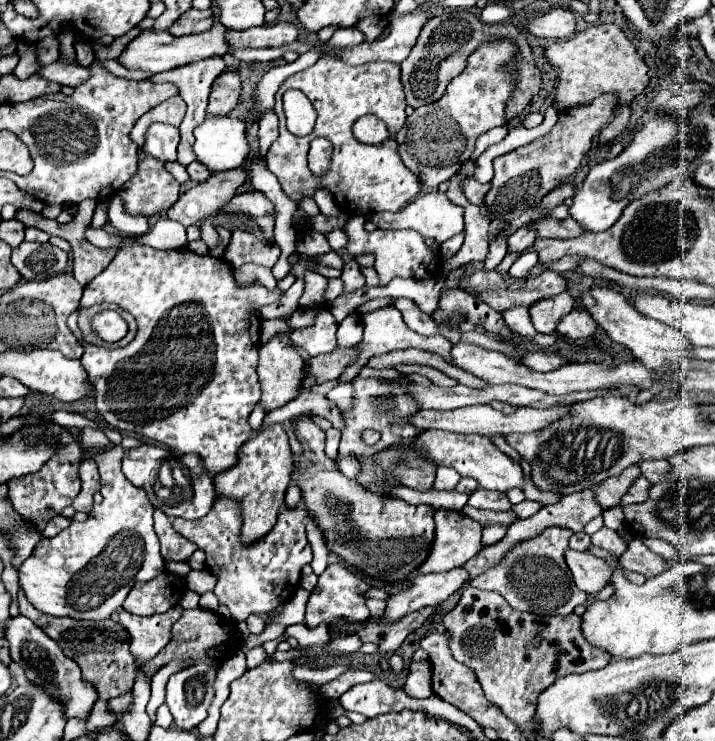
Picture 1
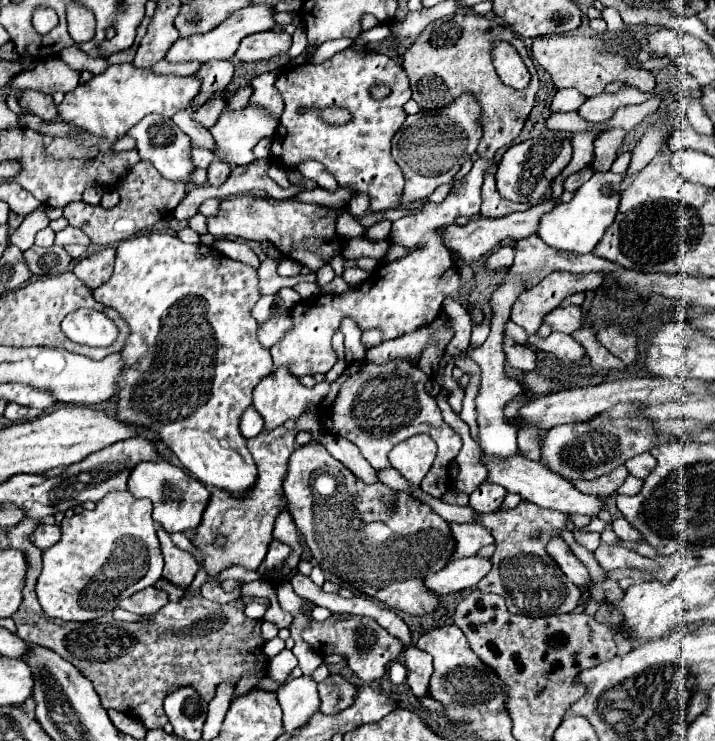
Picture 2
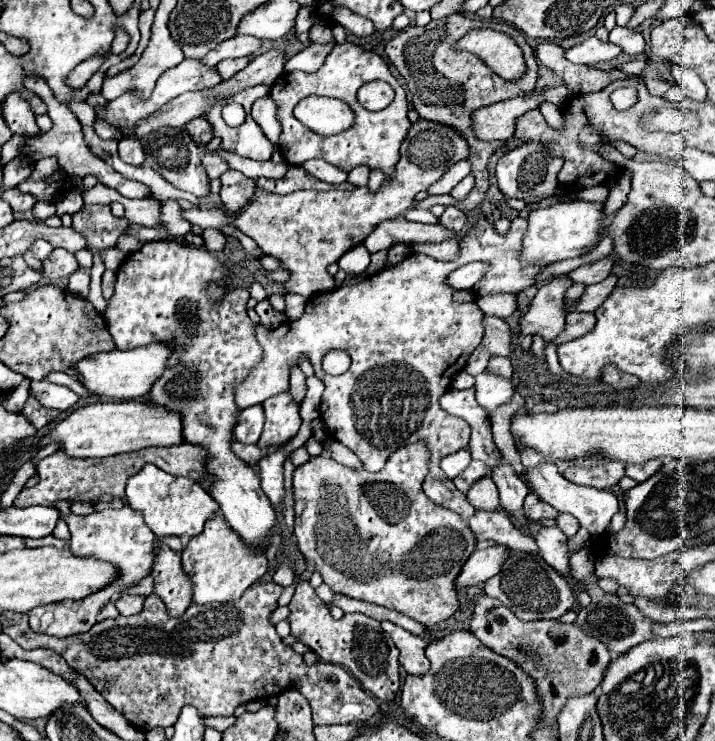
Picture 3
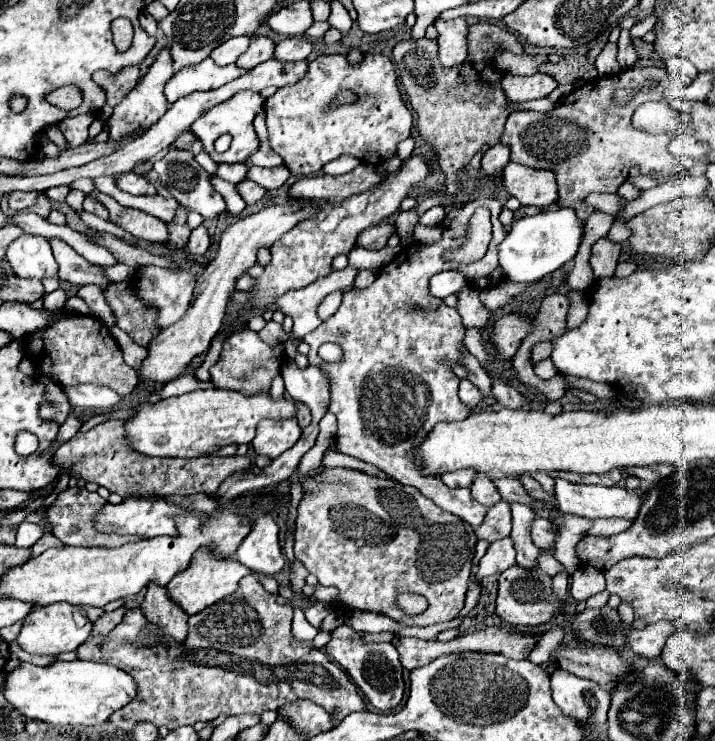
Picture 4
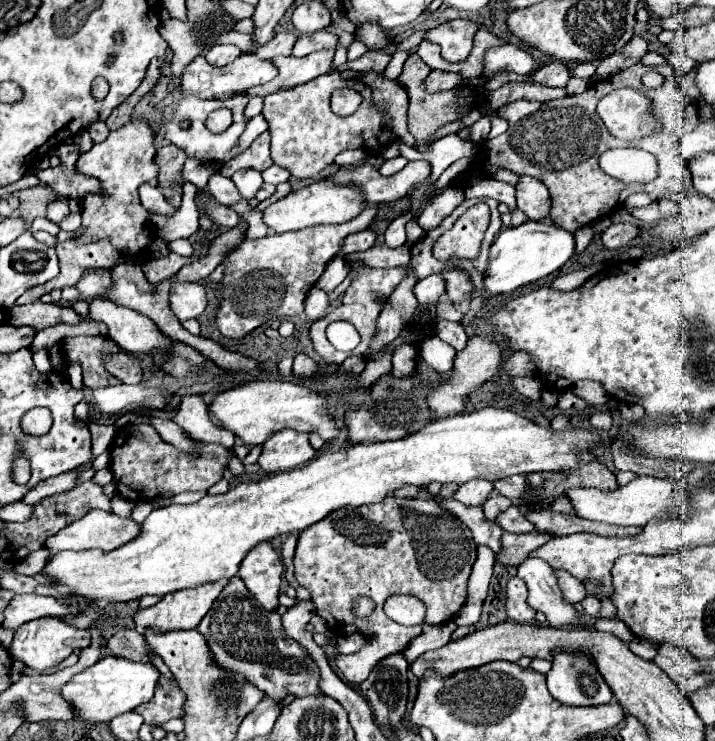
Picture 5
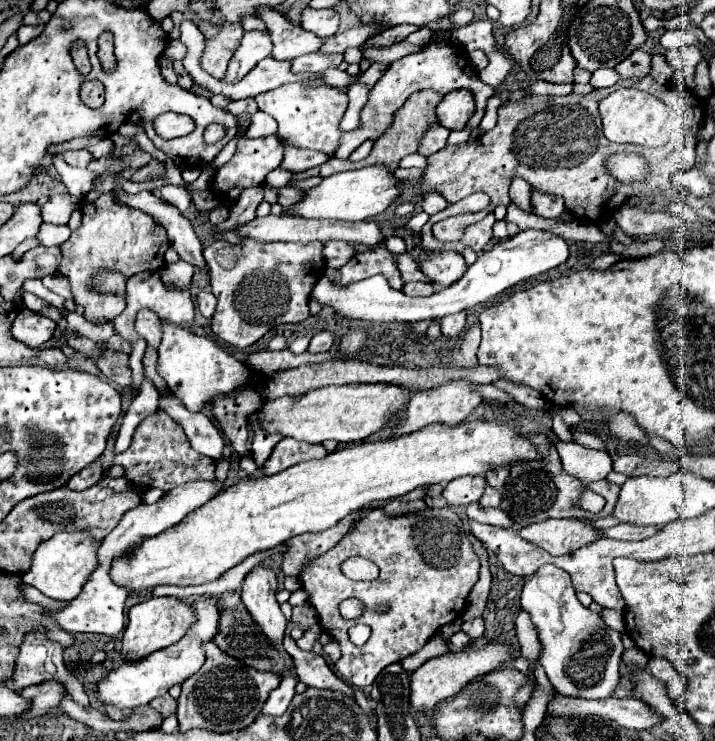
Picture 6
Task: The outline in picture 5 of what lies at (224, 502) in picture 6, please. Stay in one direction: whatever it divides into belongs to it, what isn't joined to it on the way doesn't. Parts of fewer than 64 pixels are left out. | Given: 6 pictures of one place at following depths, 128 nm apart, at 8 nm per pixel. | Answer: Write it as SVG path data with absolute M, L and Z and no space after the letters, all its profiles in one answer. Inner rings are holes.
M484 408L470 414L442 418L426 424L422 430L402 440L358 444L340 452L320 454L318 458L314 458L302 468L284 470L274 476L262 478L258 482L240 482L236 486L230 486L226 494L216 494L216 496L208 494L196 504L186 504L186 506L174 504L154 510L142 522L142 532L140 536L136 536L136 540L130 540L128 544L106 554L102 554L100 550L60 552L50 560L46 572L54 576L56 584L64 586L64 590L102 602L126 602L126 600L142 598L146 594L164 596L176 590L196 588L206 582L218 582L222 578L230 580L238 572L240 562L256 544L270 542L272 538L282 534L302 532L304 528L310 528L312 524L324 520L324 516L330 516L340 508L358 508L364 504L376 504L384 500L388 494L392 494L394 490L402 488L404 484L412 484L412 486L426 486L430 482L462 484L472 478L482 478L492 482L512 474L576 470L580 466L576 458L576 450L580 448L594 450L598 438L600 434L580 428L566 430L566 432L546 430L512 410L500 410L500 408Z

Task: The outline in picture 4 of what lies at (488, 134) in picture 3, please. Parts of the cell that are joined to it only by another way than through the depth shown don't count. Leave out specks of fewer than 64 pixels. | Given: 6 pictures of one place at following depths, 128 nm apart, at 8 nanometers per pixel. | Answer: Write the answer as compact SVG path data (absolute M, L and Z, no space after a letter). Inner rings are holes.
M536 72L532 76L508 76L504 94L512 102L528 102L536 98L546 98L554 88L558 88L558 82L550 74ZM496 144L492 146L484 158L482 158L482 172L486 172L488 176L502 176L504 168L508 166L508 160L510 154L508 154L508 146L504 144Z

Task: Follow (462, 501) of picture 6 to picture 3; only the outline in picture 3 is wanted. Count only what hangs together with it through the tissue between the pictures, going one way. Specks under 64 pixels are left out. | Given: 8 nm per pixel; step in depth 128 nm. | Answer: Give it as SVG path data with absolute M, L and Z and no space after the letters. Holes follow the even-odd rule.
M490 476L480 478L470 490L468 490L468 500L478 508L478 510L496 510L500 506L498 498L498 488Z

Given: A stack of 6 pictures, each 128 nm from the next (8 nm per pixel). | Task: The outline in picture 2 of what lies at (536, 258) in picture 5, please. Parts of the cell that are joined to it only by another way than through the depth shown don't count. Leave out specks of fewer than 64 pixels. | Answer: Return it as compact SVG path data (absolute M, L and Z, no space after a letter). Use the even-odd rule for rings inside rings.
M594 172L594 176L578 188L578 192L570 202L554 206L554 210L550 210L540 218L536 234L556 250L590 254L616 216L620 196L622 196L622 182L624 182L624 174Z

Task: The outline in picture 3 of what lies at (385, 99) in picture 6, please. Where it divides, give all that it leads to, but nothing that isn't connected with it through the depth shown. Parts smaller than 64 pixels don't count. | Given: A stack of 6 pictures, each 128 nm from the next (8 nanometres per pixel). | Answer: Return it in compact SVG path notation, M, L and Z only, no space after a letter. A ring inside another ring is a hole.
M308 160L308 162L304 164L304 168L306 168L306 170L308 170L312 176L320 178L322 182L342 184L342 182L348 178L348 172L344 172L344 170L336 168L334 164L330 166L330 164L326 164L324 160Z

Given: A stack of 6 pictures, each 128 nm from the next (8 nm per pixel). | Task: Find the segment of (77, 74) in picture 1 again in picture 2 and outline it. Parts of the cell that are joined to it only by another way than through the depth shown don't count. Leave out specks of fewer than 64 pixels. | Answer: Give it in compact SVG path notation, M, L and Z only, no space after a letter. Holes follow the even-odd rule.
M48 58L48 60L40 60L32 70L24 70L20 72L10 88L2 94L2 102L6 104L8 98L14 98L16 102L20 102L22 92L26 90L36 90L36 92L44 92L44 94L54 94L54 92L74 92L80 84L80 72L68 68L68 64L64 64L60 58Z

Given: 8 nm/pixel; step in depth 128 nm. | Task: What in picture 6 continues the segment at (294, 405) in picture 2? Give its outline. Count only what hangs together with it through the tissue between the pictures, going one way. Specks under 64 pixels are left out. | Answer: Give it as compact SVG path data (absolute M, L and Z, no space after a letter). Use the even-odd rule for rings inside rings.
M282 438L278 446L274 448L274 452L270 454L270 458L266 460L264 472L272 476L290 468L292 464L312 460L312 458L324 458L326 454L328 452L324 450L322 444L308 444L308 442L300 442L294 438Z

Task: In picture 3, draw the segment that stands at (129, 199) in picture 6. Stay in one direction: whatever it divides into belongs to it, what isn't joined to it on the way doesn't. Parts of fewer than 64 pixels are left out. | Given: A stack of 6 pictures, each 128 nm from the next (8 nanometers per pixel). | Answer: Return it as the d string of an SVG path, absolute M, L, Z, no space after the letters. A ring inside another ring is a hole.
M30 77L24 80L24 85L42 98L48 108L50 108L50 118L52 118L52 122L54 122L54 126L52 126L52 130L50 130L48 134L40 134L36 140L26 140L26 146L24 146L24 150L22 150L22 154L24 154L26 158L30 158L32 162L38 162L38 160L42 160L42 158L46 158L46 156L56 156L56 158L58 158L58 164L60 164L70 176L80 176L80 178L84 178L86 174L94 174L94 176L98 178L98 182L106 184L108 188L118 190L120 194L124 194L124 196L128 196L128 198L148 198L148 196L150 196L150 188L148 188L148 186L144 186L144 184L140 184L140 182L136 182L136 180L124 178L120 172L116 172L112 166L108 166L104 160L100 160L98 156L94 156L94 154L88 150L88 146L86 146L86 142L84 142L84 132L82 132L82 126L80 126L78 118L76 118L66 106L62 106L60 102L56 102L54 95L44 80Z

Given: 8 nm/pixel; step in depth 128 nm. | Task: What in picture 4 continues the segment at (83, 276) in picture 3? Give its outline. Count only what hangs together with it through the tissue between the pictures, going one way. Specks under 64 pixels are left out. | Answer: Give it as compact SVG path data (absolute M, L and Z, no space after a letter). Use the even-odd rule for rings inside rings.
M82 286L78 290L78 296L88 304L90 308L90 316L96 316L98 320L104 320L104 324L108 326L116 326L116 318L114 318L114 312L112 308L108 306L106 298L104 298L104 292L100 292L100 288L94 288L94 286Z

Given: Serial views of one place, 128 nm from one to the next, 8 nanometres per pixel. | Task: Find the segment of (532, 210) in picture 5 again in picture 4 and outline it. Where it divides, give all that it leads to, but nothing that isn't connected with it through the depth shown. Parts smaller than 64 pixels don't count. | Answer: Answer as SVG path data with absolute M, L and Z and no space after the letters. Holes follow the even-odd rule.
M514 162L506 166L502 182L506 192L518 198L522 206L534 206L540 210L552 206L558 194L556 178L550 170L534 170Z

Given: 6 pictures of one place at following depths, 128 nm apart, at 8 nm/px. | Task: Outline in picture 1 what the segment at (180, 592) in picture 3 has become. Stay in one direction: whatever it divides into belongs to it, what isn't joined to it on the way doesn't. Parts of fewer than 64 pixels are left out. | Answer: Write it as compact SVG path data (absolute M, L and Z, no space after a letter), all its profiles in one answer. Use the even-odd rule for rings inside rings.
M154 510L154 528L160 538L164 562L186 562L192 556L192 552L196 550L196 544L192 544L184 536L180 536L172 528L170 518L160 510Z

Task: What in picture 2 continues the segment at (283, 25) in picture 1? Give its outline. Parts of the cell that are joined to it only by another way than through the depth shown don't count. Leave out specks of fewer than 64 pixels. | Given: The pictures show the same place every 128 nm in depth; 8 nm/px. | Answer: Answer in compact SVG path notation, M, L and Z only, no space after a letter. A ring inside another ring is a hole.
M282 30L260 32L244 38L236 50L236 58L242 62L258 62L272 58L274 54L288 52L292 45L292 36Z

